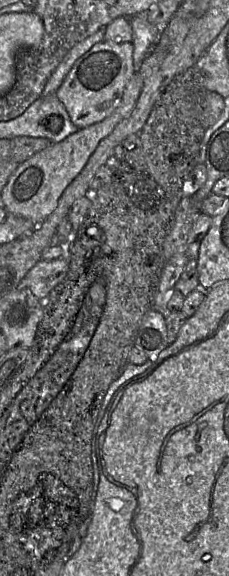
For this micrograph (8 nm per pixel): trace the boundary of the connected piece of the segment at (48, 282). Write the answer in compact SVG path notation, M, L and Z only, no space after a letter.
M67 259L40 260L18 287L27 287L40 301L45 301L54 287L66 277L68 270Z

